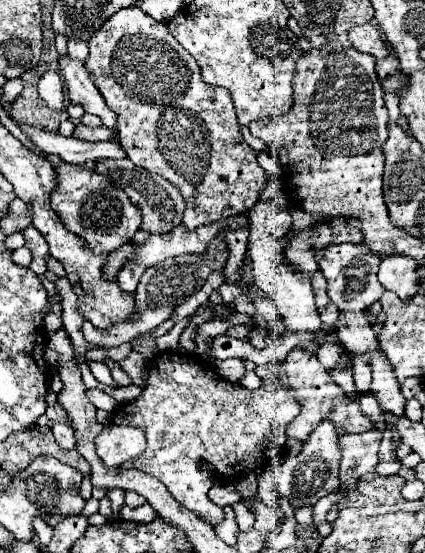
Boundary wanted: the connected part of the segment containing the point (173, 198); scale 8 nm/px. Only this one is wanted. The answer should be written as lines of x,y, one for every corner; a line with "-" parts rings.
122,158
122,160
98,160
94,164
94,172
104,174
106,180
110,180
110,184
122,188
130,196
130,202
140,210
140,216
142,216
142,226
140,228
142,230
146,230
150,234
166,234
174,226
178,226
182,222
182,212
184,212
186,200
178,192
178,188
174,188
174,184
170,184
162,176
154,176
152,172
146,172
144,168
138,168
128,158

